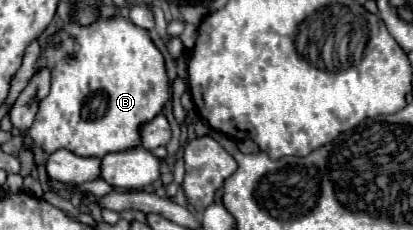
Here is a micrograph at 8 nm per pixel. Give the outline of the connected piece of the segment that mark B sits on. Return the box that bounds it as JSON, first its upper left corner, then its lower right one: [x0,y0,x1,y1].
[28,16,168,158]

